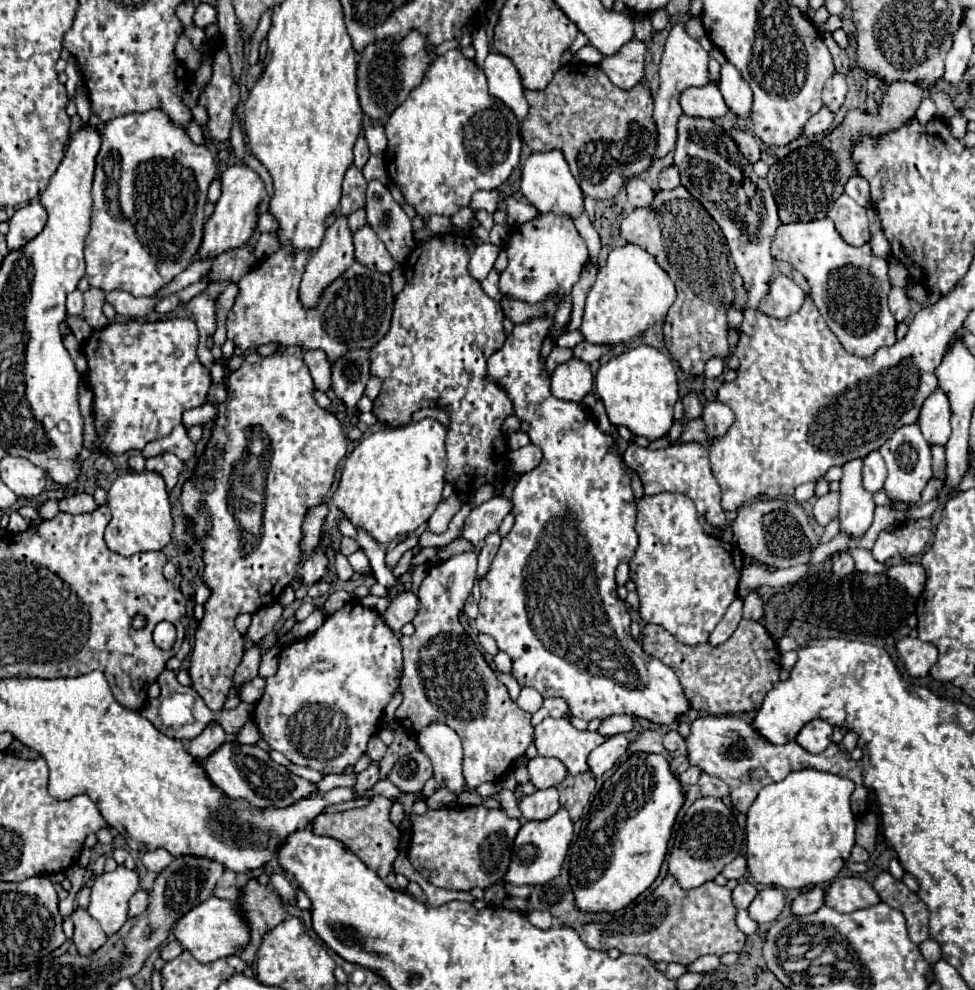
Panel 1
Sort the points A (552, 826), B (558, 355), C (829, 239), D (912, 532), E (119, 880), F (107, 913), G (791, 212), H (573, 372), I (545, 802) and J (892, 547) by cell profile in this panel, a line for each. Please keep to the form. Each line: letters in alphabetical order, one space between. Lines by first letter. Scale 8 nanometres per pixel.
A
B
C
D J
E F
G
H
I

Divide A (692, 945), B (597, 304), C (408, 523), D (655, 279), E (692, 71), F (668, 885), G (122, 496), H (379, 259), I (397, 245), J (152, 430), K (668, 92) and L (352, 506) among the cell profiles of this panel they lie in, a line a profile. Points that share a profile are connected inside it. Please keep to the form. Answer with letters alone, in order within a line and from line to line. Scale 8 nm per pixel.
A F
B D
C L
E K
G
H
I
J

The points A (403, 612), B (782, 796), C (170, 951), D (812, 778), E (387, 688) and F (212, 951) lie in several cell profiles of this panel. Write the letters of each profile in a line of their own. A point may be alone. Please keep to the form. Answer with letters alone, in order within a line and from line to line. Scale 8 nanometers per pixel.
A
B D
C
E
F

